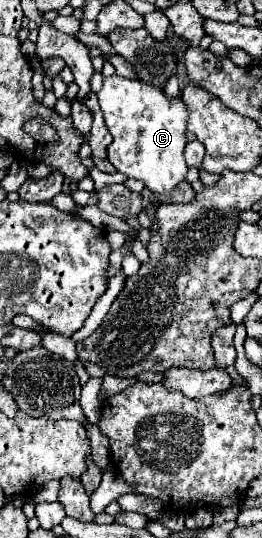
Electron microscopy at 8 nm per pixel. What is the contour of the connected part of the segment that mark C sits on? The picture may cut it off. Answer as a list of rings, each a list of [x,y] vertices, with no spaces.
[[[114,73],[110,77],[104,77],[102,89],[98,91],[98,103],[104,115],[104,123],[110,129],[110,135],[114,137],[112,145],[108,147],[108,161],[116,167],[116,171],[144,181],[144,185],[150,191],[160,193],[160,195],[170,195],[178,187],[178,183],[186,181],[188,165],[182,157],[182,151],[186,145],[184,131],[186,131],[186,121],[188,121],[188,107],[182,101],[182,97],[168,97],[156,85],[136,81],[136,79],[126,79]]]

